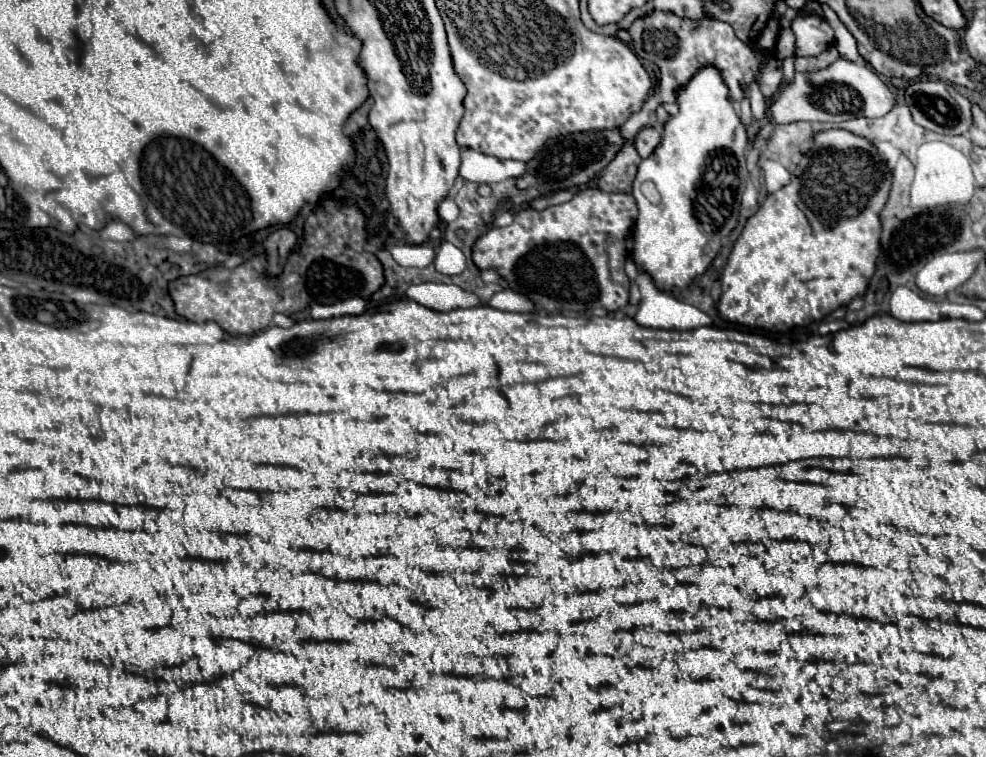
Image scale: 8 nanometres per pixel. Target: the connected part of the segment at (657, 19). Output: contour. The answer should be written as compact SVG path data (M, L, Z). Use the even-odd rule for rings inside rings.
M653 10L645 16L639 16L629 26L629 34L631 34L631 46L635 54L659 66L659 72L661 72L659 100L661 102L675 102L675 90L681 88L705 64L713 64L721 70L723 80L729 86L731 100L743 98L745 92L741 90L741 82L749 84L761 68L759 54L751 50L751 46L741 42L727 22L719 22L711 18L691 20L691 18L679 18L677 14L671 14L671 12Z

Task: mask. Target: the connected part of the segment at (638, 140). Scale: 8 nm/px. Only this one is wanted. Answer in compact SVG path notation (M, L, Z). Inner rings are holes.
M645 126L635 136L635 148L637 148L637 152L639 152L641 158L647 158L657 148L659 142L661 142L661 134L657 132L655 126Z

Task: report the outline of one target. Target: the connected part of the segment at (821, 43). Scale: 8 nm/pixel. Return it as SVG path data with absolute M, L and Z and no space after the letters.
M799 12L791 24L795 32L795 56L819 56L823 50L835 44L833 30L823 16Z

